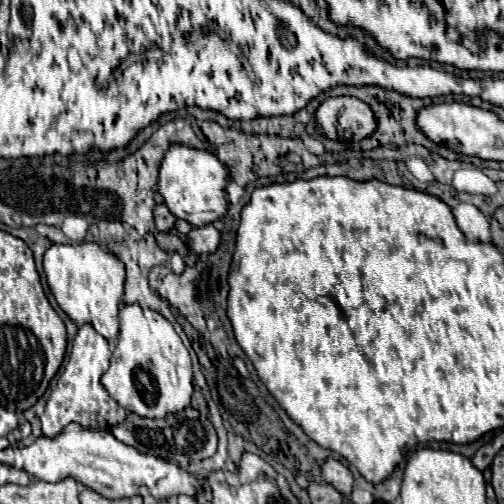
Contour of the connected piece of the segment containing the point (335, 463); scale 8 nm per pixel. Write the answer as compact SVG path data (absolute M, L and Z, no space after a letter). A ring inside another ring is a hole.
M328 458L322 464L322 478L324 478L324 482L332 484L344 498L350 496L352 486L354 486L354 476L352 476L352 472L340 460Z

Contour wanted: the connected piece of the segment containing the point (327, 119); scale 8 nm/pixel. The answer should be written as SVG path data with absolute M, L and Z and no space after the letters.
M336 96L326 98L314 112L316 128L322 136L330 140L358 142L364 140L376 128L376 118L372 118L372 110L364 106L358 98L352 96Z

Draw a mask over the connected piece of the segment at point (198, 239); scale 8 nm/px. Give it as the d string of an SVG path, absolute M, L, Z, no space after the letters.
M212 224L192 228L188 234L188 246L196 254L212 254L220 246L220 232Z

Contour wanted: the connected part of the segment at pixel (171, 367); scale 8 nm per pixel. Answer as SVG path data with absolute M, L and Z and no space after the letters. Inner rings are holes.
M124 306L120 310L120 336L118 344L114 348L110 368L102 374L102 386L108 390L108 394L128 412L134 412L144 418L164 418L166 414L176 414L190 406L192 398L192 364L190 354L186 346L182 344L180 336L172 328L172 324L154 310L142 308L142 306Z

